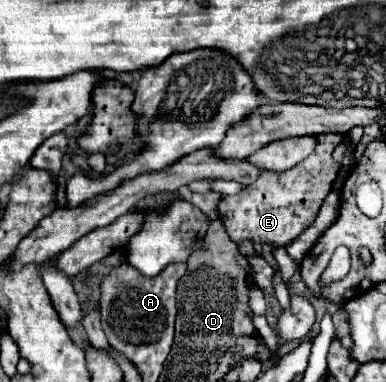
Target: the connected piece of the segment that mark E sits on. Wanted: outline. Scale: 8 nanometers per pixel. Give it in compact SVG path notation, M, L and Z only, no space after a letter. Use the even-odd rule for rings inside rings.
M337 133L321 135L315 151L303 163L287 169L285 175L264 171L245 191L223 197L219 201L219 219L223 221L231 241L237 247L241 247L243 241L249 241L251 245L287 247L297 235L301 235L315 221L317 211L337 177L339 165L333 161L331 153L341 139L343 137Z

